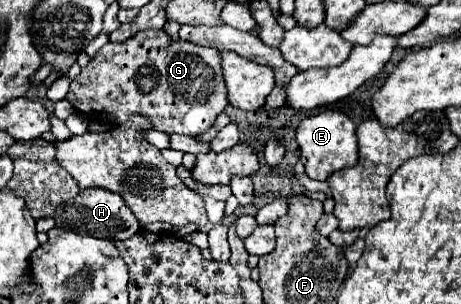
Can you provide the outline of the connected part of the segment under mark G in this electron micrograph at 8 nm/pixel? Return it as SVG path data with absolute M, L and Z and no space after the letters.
M160 28L142 30L126 42L108 42L72 80L66 100L82 116L96 116L102 122L122 124L132 114L144 114L152 120L156 130L186 136L200 136L202 132L206 132L214 124L216 116L222 114L228 106L220 52L186 40L172 40Z

